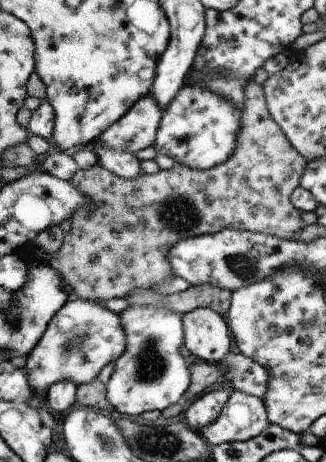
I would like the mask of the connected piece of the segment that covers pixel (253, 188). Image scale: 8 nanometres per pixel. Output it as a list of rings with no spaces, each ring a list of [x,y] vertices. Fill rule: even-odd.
[[[252,80],[243,90],[245,106],[241,132],[237,137],[235,152],[223,164],[207,170],[193,170],[176,163],[173,168],[158,170],[153,174],[142,171],[133,178],[121,178],[99,163],[87,170],[79,169],[69,182],[87,196],[89,202],[71,215],[71,227],[59,251],[46,254],[36,249],[34,255],[42,255],[78,297],[104,301],[116,297],[126,298],[136,289],[154,290],[168,277],[175,277],[167,257],[174,244],[188,238],[231,229],[294,240],[307,225],[302,220],[302,212],[292,205],[291,195],[300,186],[308,161],[296,151],[282,128],[272,119],[263,87]]]

